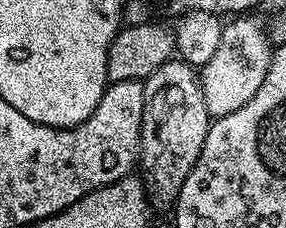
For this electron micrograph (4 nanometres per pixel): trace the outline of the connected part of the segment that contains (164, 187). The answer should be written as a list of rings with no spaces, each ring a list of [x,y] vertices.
[[[171,60],[160,64],[156,72],[144,79],[144,116],[138,162],[155,203],[173,203],[177,199],[188,172],[192,172],[200,156],[200,148],[204,148],[211,121],[204,104],[200,74],[195,67],[181,60]]]

